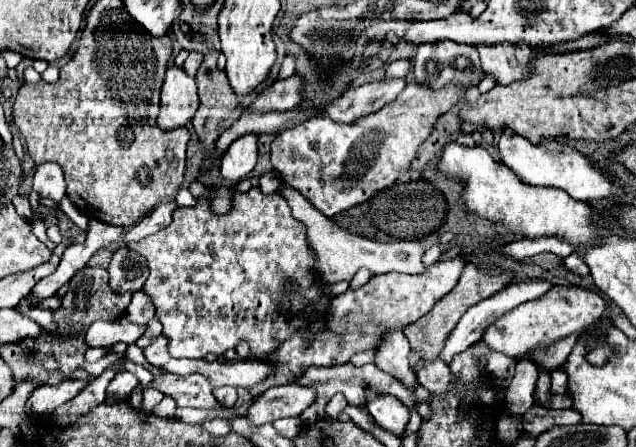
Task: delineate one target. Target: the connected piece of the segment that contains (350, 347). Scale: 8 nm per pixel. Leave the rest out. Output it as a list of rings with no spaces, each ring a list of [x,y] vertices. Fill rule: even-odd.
[[[456,257],[456,259],[436,263],[426,273],[420,275],[406,275],[406,273],[376,275],[364,287],[356,291],[348,289],[346,293],[334,297],[326,313],[330,331],[314,337],[306,335],[304,331],[304,333],[296,333],[296,337],[290,337],[282,345],[282,349],[272,355],[272,365],[276,367],[276,375],[268,379],[268,385],[260,385],[260,389],[252,389],[250,393],[256,397],[256,393],[264,393],[264,389],[272,385],[284,385],[310,365],[320,365],[320,367],[342,365],[348,363],[354,353],[376,349],[376,345],[384,343],[384,335],[388,331],[402,331],[406,325],[424,317],[446,293],[450,293],[458,283],[464,265],[466,259]],[[306,339],[310,341],[310,347],[304,347]]]

